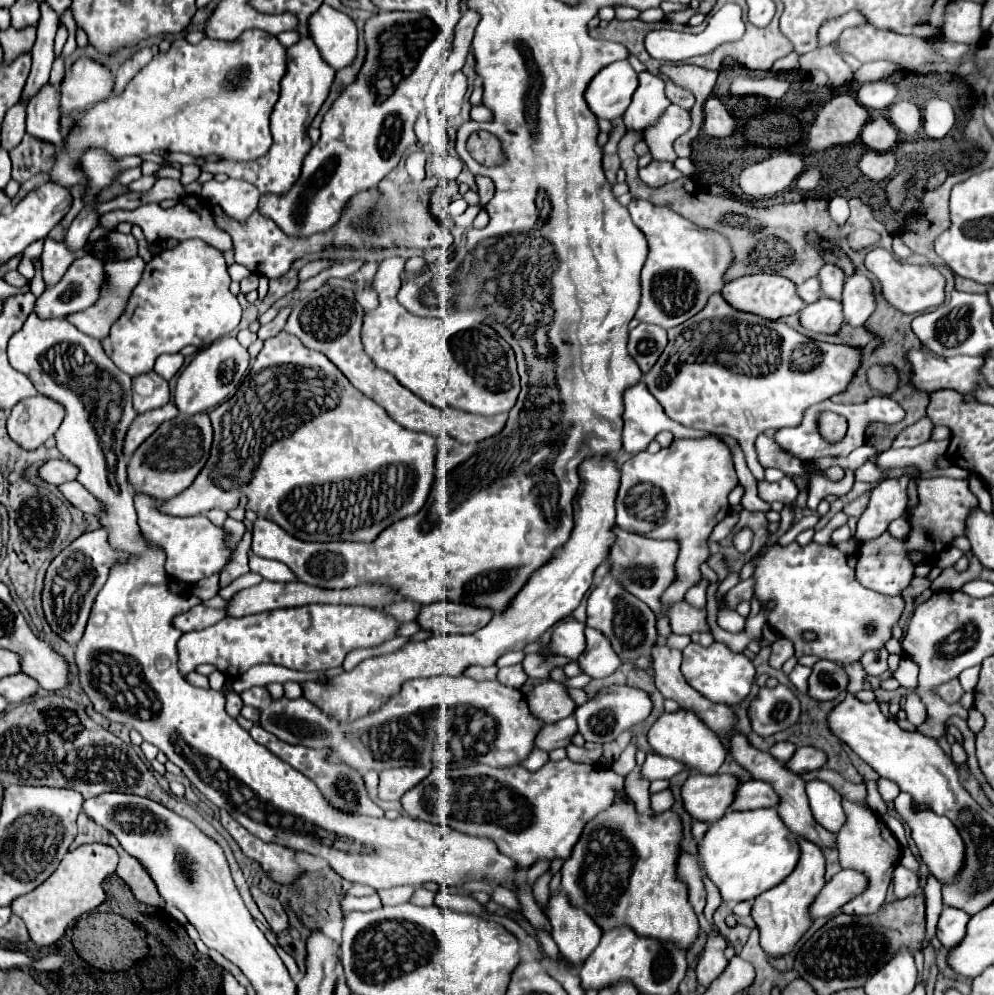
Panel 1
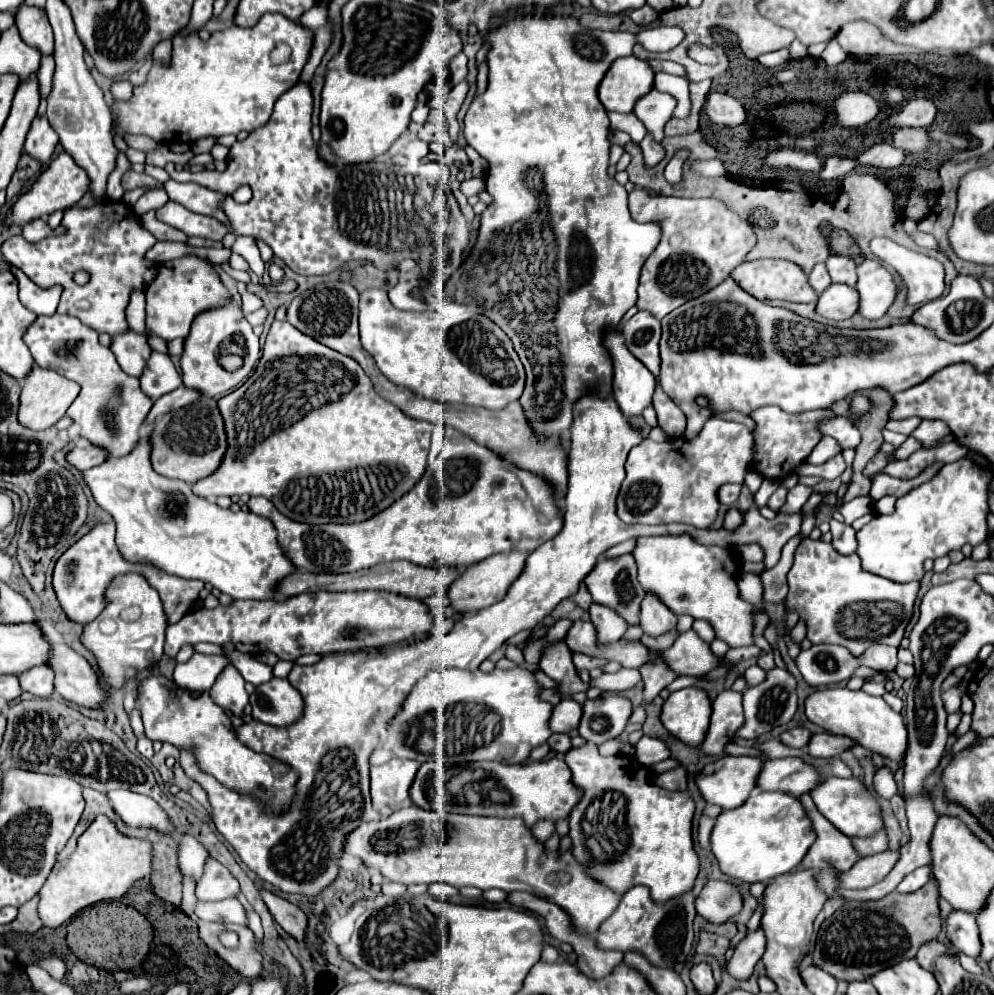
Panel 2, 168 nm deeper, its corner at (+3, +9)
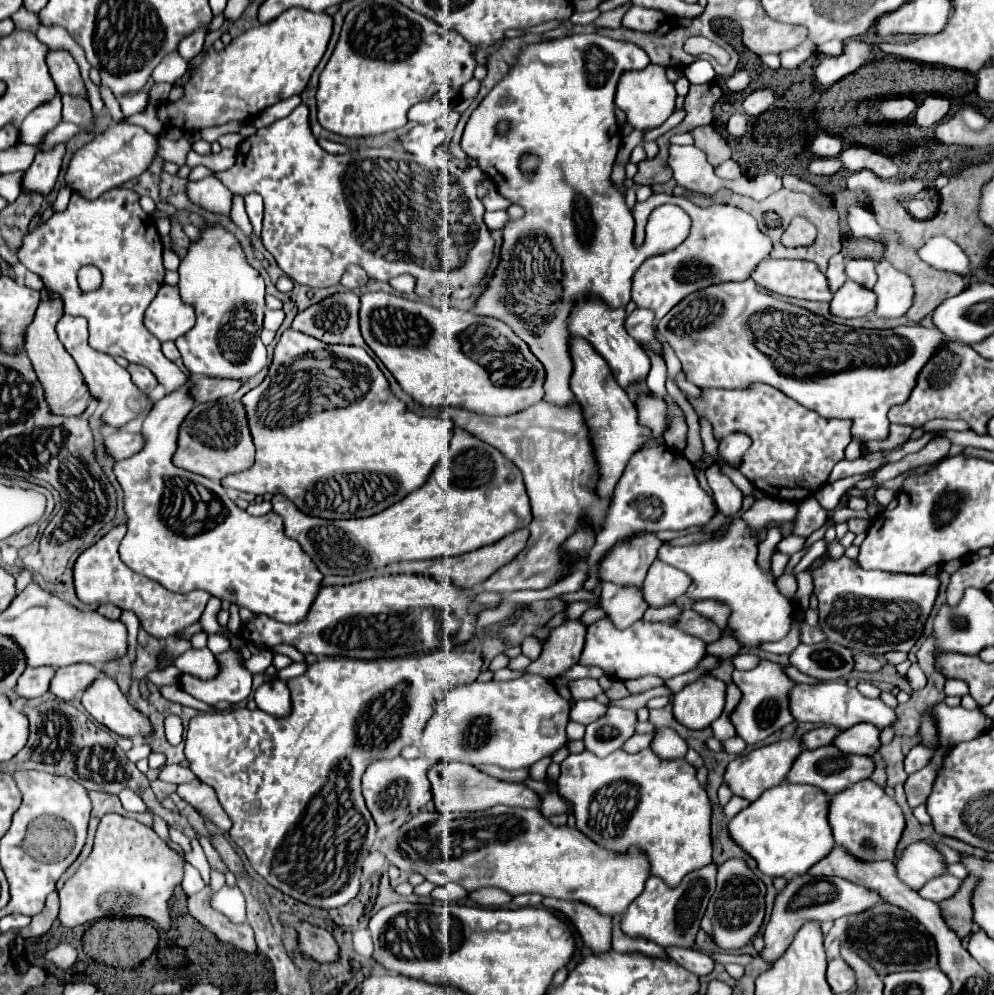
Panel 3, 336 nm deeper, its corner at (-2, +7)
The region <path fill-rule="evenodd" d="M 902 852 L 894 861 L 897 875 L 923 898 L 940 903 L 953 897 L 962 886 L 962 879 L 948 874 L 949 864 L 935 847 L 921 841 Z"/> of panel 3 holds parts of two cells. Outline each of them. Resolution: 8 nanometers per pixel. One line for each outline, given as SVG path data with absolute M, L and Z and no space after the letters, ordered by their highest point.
M924 841L913 843L902 852L894 861L897 875L915 890L923 888L937 876L948 874L949 864L942 853Z
M946 874L931 879L923 888L918 890L918 893L925 899L940 903L953 897L961 886L962 879Z

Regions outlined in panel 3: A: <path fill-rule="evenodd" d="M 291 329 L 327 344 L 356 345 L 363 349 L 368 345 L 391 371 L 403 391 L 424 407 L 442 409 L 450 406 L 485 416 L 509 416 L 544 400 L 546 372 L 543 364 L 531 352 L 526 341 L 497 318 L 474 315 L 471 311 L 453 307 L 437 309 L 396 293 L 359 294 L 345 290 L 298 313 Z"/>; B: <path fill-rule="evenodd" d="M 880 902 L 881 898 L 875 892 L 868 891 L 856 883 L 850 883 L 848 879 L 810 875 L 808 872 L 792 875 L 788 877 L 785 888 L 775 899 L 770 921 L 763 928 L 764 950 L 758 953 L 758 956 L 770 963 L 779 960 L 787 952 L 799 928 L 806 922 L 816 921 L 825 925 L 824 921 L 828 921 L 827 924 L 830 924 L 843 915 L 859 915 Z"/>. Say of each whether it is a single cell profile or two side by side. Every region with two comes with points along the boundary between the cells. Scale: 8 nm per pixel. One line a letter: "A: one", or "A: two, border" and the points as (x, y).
A: two, border (359, 294), (358, 327), (362, 339), (367, 344)
B: one

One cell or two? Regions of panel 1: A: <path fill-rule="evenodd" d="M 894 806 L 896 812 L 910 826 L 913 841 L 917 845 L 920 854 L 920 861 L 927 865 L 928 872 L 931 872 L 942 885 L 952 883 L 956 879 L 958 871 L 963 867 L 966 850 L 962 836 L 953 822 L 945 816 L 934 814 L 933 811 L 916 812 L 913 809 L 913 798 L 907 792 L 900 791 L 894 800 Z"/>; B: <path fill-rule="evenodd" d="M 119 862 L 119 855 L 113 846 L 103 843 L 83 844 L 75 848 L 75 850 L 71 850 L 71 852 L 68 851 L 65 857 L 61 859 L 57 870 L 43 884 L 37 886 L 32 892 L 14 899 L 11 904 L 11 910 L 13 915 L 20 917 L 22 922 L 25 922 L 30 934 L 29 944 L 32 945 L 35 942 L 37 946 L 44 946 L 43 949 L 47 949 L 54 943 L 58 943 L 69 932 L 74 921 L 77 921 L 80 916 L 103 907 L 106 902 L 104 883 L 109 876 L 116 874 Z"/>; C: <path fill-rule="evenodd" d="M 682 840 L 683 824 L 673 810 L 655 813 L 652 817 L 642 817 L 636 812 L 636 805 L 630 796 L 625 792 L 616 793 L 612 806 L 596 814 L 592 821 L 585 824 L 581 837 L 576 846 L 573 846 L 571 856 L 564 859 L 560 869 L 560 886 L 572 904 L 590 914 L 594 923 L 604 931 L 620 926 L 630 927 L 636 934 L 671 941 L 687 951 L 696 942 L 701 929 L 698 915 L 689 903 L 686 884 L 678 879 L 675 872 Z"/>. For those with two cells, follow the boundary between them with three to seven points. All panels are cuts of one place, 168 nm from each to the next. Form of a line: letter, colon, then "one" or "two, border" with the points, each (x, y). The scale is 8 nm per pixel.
A: one
B: one
C: one

